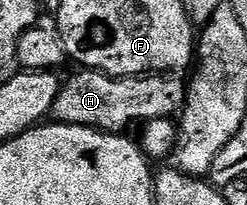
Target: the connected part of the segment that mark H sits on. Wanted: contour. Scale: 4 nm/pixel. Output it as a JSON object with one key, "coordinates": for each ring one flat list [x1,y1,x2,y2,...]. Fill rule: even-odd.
{"coordinates":[[79,71,79,76,74,76,70,81,63,83,58,89,58,97,52,109,52,116,57,123,71,124,72,126,95,128,97,132,122,134,133,124,144,126,153,120,169,120,177,117,186,102,187,85,182,84,174,74,147,74,145,76,123,76,115,78,106,76,103,72]]}

